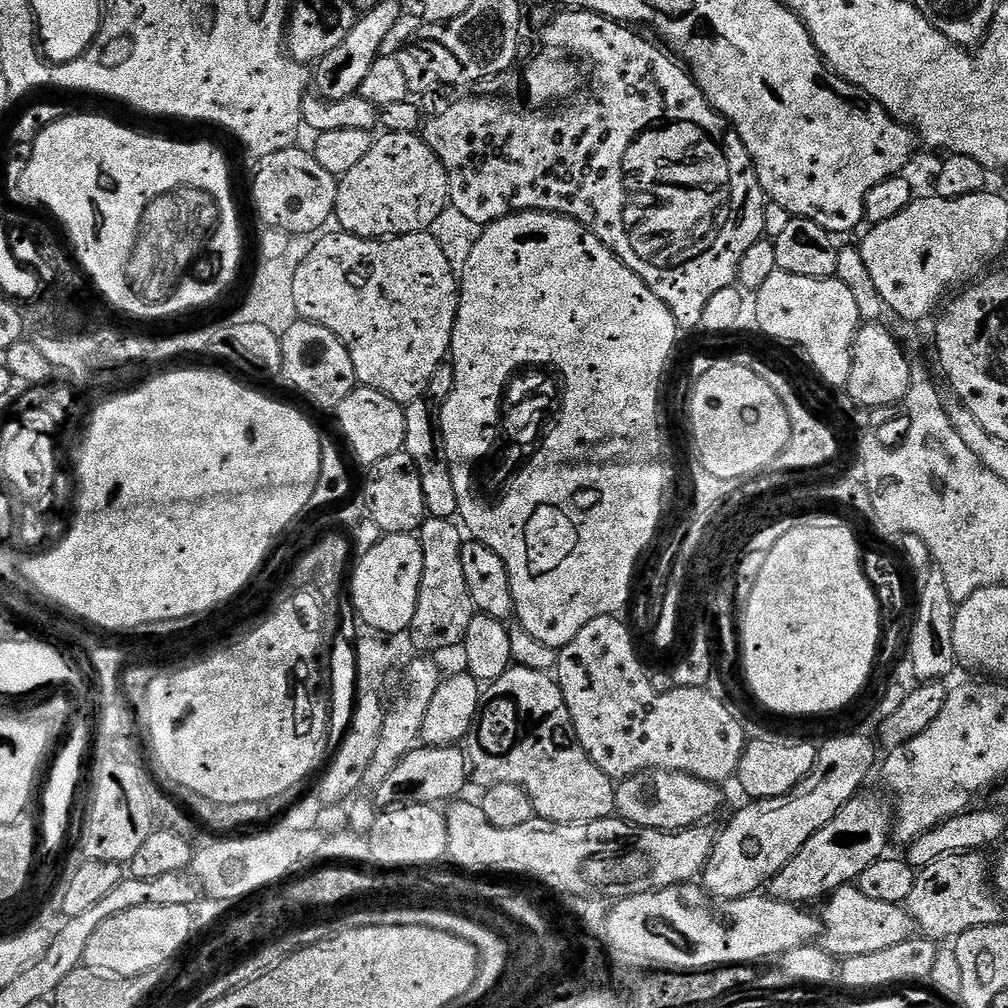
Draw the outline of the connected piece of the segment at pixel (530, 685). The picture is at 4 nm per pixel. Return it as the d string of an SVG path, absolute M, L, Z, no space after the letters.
M509 666L491 688L492 701L481 707L474 730L468 733L466 741L471 779L483 786L513 784L526 790L533 813L552 824L589 824L592 820L609 819L616 811L616 784L598 770L580 745L566 698L562 698L562 690L555 679L547 672Z

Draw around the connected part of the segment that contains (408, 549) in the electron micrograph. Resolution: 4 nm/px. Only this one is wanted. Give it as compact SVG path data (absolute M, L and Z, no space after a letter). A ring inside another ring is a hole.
M407 532L381 535L378 546L374 546L370 554L359 557L355 564L350 572L350 595L359 604L360 612L364 613L362 619L375 624L376 628L388 629L393 636L407 633L414 622L422 582L422 546L419 539Z

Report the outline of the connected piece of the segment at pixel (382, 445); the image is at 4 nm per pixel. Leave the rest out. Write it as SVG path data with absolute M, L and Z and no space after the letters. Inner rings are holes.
M357 386L335 408L334 416L340 423L340 432L348 443L350 451L356 455L356 460L363 466L371 466L374 462L382 462L389 454L401 451L406 442L405 405L394 402L386 394L373 388Z

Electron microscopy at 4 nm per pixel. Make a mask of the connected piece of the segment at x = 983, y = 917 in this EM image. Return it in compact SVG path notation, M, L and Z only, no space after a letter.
M983 851L959 852L919 869L906 907L927 939L948 942L971 928L991 928L1003 921L1004 908L990 887L990 860L984 856Z

